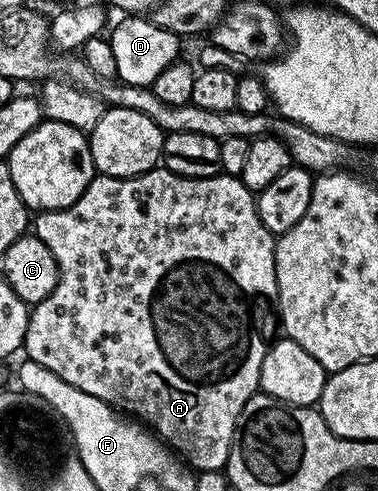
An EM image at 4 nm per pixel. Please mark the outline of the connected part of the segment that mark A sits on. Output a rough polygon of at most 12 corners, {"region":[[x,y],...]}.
{"region":[[240,177],[38,212],[24,356],[224,470],[276,330]]}

